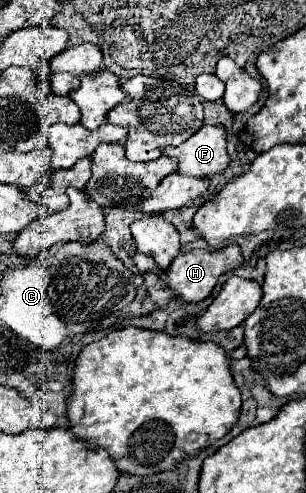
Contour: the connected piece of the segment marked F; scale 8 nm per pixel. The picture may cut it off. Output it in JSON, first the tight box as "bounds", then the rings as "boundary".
{"bounds":[164,125,230,175],"boundary":[[[202,125],[190,139],[178,147],[164,147],[164,155],[178,159],[182,175],[216,175],[222,173],[230,155],[226,151],[226,127],[224,125]]]}

